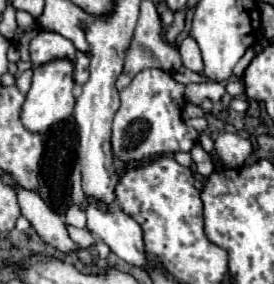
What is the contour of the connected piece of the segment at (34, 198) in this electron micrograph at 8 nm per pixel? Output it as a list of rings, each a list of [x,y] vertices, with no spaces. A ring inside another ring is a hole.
[[[18,188],[18,204],[22,208],[22,216],[26,216],[32,222],[32,228],[36,228],[38,236],[46,244],[58,248],[64,254],[76,252],[84,264],[90,264],[90,252],[70,240],[62,218],[46,206],[38,192],[26,192],[24,188]]]

